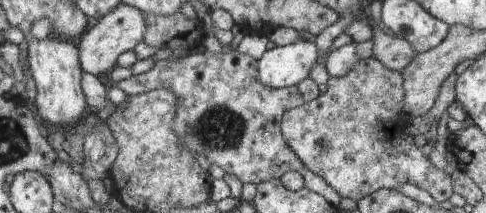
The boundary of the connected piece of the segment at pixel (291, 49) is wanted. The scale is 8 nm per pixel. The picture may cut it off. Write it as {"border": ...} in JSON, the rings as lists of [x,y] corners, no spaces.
{"border":[[[302,40],[296,44],[266,50],[258,61],[258,82],[273,88],[292,87],[305,80],[318,60],[314,42]]]}

